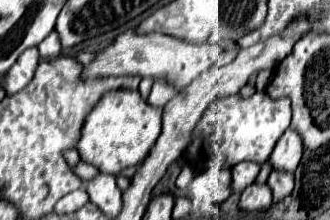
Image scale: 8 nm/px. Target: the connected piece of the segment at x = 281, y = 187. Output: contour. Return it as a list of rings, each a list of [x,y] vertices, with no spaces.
[[[272,171],[270,177],[268,177],[268,187],[272,189],[274,203],[280,203],[284,197],[288,197],[288,195],[292,193],[292,187],[294,187],[294,175],[292,175],[292,173]]]

